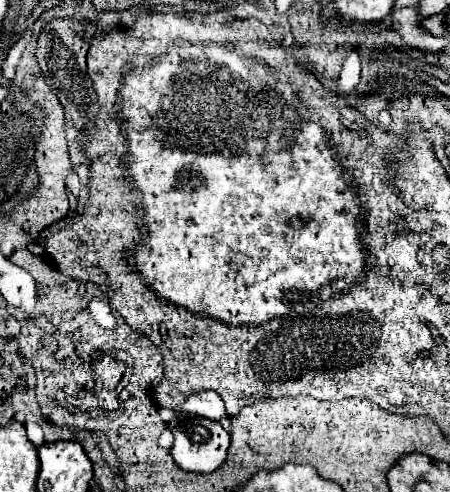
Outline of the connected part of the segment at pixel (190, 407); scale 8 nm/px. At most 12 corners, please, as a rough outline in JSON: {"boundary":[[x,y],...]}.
{"boundary":[[211,390],[185,400],[183,412],[219,422],[227,416],[223,400]]}

